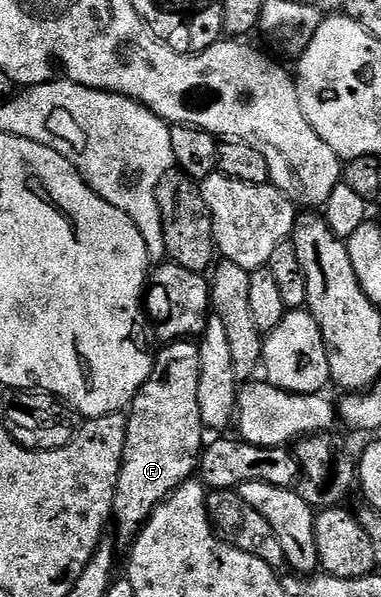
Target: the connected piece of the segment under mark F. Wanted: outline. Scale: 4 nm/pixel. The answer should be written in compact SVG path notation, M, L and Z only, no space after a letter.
M192 340L187 341L171 341L164 347L165 349L157 349L153 358L153 370L149 378L143 383L143 387L133 397L133 403L127 410L127 416L129 419L129 426L127 427L127 443L125 444L125 450L123 451L123 463L121 464L121 470L119 471L119 483L117 484L117 490L115 491L115 503L113 504L113 516L111 518L112 524L117 525L117 537L118 542L126 541L126 543L132 543L137 538L137 534L147 523L151 514L157 510L158 505L162 505L167 498L173 494L179 486L185 481L190 480L198 472L199 462L201 460L201 451L203 448L203 440L201 436L207 433L205 424L201 422L201 416L199 415L199 367L201 366L201 350Z

